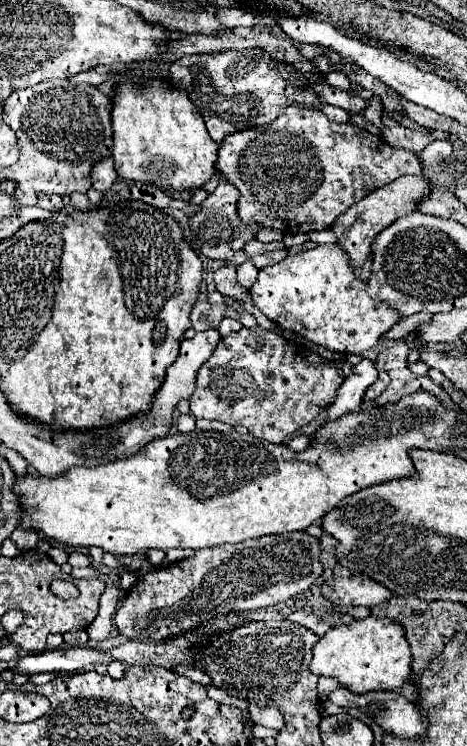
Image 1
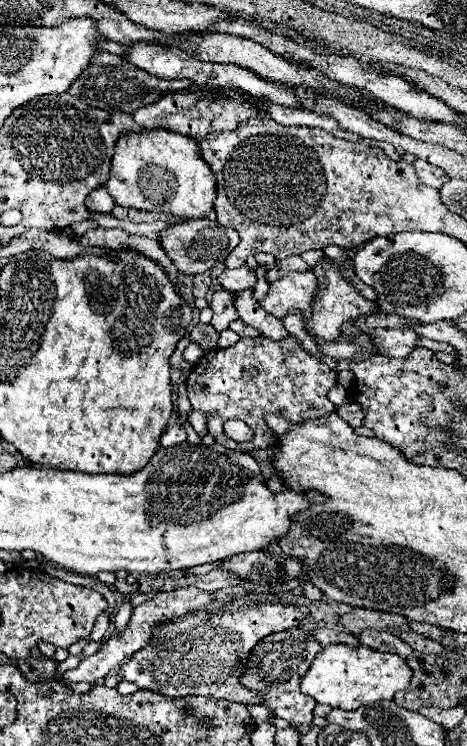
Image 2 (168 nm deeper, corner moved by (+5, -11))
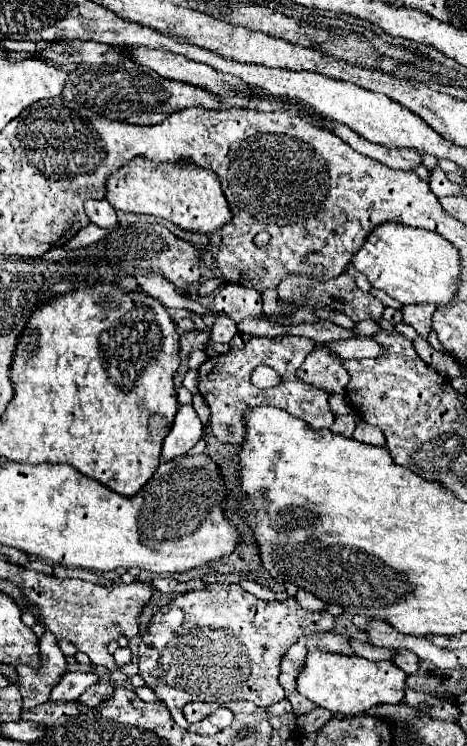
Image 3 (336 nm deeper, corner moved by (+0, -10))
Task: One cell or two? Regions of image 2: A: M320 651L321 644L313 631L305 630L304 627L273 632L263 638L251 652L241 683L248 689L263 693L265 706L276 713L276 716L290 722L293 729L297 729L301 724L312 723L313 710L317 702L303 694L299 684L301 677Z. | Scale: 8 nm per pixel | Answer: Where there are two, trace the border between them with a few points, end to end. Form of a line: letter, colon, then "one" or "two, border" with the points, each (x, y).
A: one

